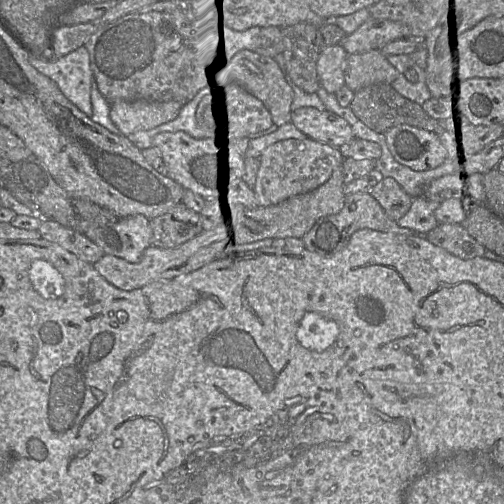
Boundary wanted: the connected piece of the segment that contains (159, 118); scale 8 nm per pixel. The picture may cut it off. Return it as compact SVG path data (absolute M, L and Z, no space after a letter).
M118 100L110 103L110 119L122 135L128 136L174 120L182 106L177 101Z

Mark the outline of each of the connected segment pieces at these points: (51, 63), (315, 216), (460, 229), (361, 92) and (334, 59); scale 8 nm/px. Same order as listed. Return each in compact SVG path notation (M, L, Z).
M85 46L57 59L44 60L38 54L29 57L30 64L53 80L64 96L91 118L91 87L94 74L90 54Z
M339 166L324 184L313 191L294 196L277 205L243 211L246 219L240 226L236 239L242 243L254 243L264 239L302 238L321 217L339 213L344 207L345 196L343 166Z
M439 223L425 237L432 244L461 259L483 257L487 251L461 224Z
M375 83L357 90L349 107L367 127L379 133L385 133L400 124L416 126L436 134L442 131L439 120L429 116L422 105L403 97L388 83Z
M341 44L329 46L320 51L317 62L317 72L321 86L334 94L345 86L345 62L347 51Z

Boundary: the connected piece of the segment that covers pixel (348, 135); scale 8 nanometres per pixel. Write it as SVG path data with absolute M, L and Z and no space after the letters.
M299 108L292 112L290 123L307 137L335 148L355 138L351 125L344 118L327 109Z

